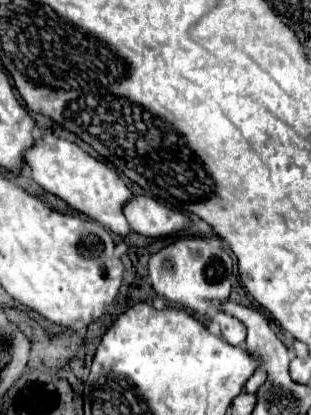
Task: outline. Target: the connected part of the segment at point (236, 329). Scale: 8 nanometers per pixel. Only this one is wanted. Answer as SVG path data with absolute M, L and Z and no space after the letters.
M216 312L216 314L212 314L212 320L218 322L222 338L226 342L230 342L230 344L242 344L246 340L246 328L244 328L244 324L240 320L236 320L234 316L224 314L224 312Z

